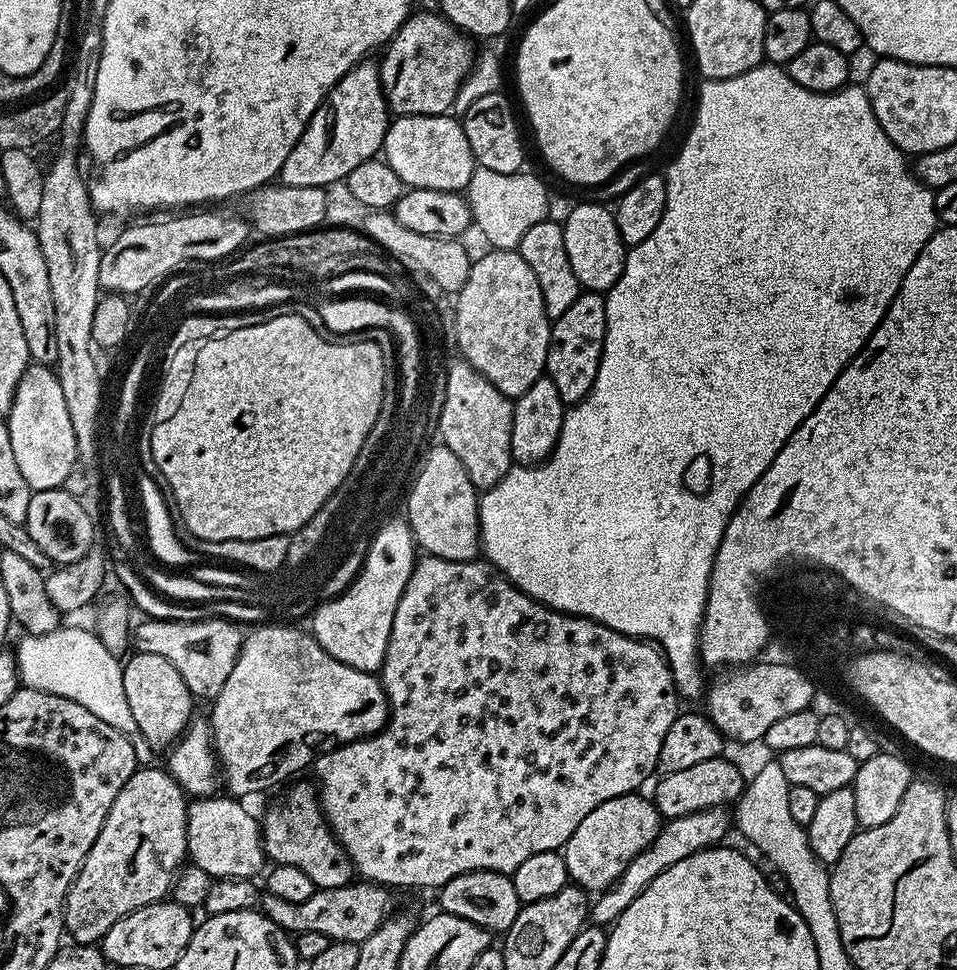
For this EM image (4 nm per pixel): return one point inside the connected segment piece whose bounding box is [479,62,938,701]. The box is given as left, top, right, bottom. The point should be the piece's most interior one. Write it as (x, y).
(791, 219)

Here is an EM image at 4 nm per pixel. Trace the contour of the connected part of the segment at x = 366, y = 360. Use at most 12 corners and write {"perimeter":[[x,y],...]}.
{"perimeter":[[204,340],[154,459],[191,535],[288,536],[375,424],[374,342]]}

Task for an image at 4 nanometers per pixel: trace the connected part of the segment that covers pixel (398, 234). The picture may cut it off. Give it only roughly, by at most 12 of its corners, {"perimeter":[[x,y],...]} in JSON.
{"perimeter":[[369,211],[362,231],[385,253],[412,257],[447,294],[460,292],[473,257],[459,239],[406,230]]}

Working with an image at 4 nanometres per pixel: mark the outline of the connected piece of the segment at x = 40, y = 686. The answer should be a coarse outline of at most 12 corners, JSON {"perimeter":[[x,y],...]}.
{"perimeter":[[95,631],[24,634],[23,687],[58,694],[154,749],[130,714],[124,669]]}

